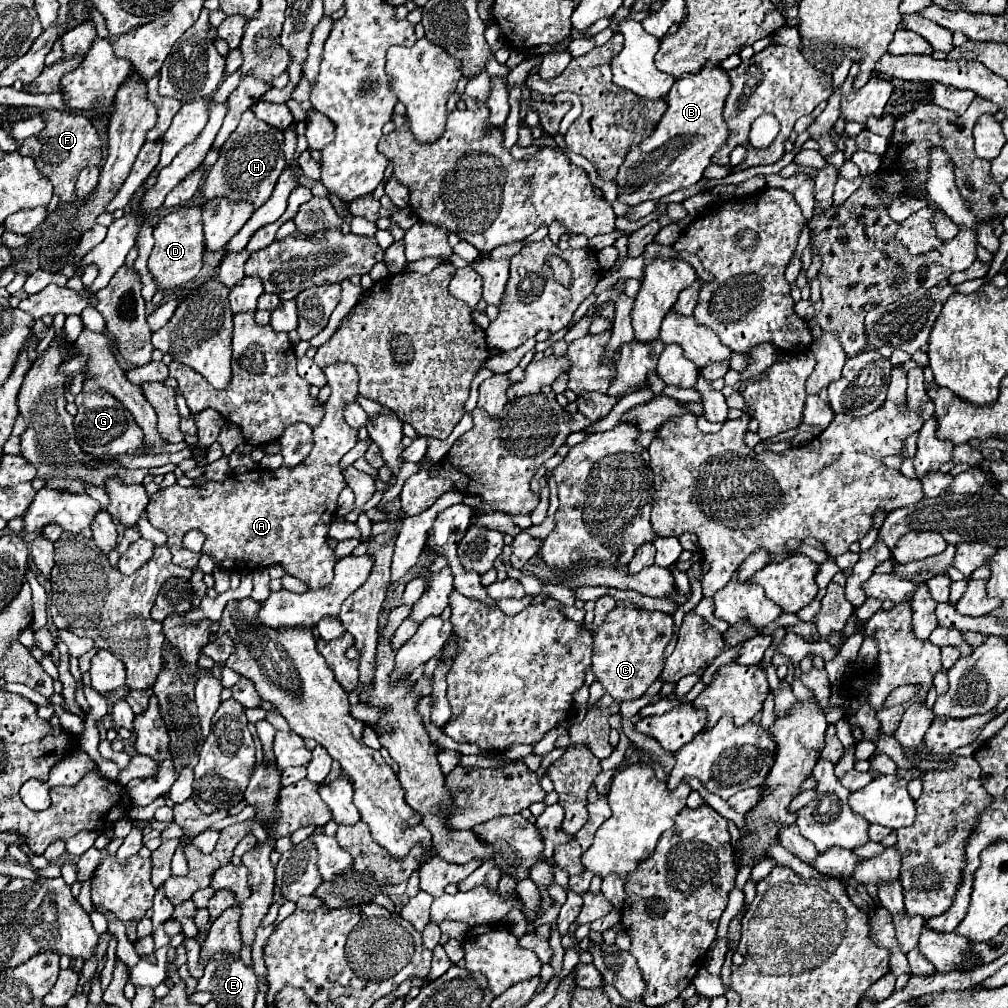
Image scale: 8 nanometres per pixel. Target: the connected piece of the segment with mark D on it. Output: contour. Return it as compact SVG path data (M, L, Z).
M198 206L180 208L178 212L166 214L154 226L154 248L148 258L148 272L152 274L156 286L160 290L178 288L192 278L202 268L202 254L204 254L204 232L202 232L202 210Z

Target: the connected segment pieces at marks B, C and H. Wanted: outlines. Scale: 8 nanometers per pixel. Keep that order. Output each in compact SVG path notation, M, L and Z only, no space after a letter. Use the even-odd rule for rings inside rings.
M706 64L706 68L702 68L702 72L698 72L698 74L682 76L674 82L674 86L668 92L668 108L666 108L664 116L658 120L658 124L654 126L650 136L646 136L640 144L634 144L628 150L628 154L614 178L614 184L618 186L618 200L622 204L638 206L646 200L656 202L662 196L668 196L680 188L688 188L702 178L702 172L710 164L712 154L728 138L728 128L726 128L726 122L722 120L722 108L724 108L724 100L726 100L728 92L730 92L728 74L720 66L712 66L712 64Z
M616 606L612 612L608 612L602 626L592 632L592 640L594 640L592 642L592 648L594 648L592 668L594 668L598 682L604 686L604 690L618 702L640 698L648 690L648 686L660 676L664 668L662 654L672 638L672 632L674 632L674 622L672 622L672 616L666 612L650 612L650 610L642 610L634 606Z
M250 110L244 112L238 128L224 142L218 162L204 178L200 192L202 198L210 200L214 196L230 196L230 200L252 200L254 206L262 206L272 196L274 186L286 168L282 144L284 134L278 128L258 120Z

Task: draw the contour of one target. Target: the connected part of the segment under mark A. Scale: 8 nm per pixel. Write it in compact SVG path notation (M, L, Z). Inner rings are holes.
M344 362L330 364L322 370L332 392L324 404L322 422L312 428L312 450L298 466L280 466L278 470L260 468L228 476L224 482L204 484L202 488L182 488L174 484L150 496L146 508L148 520L168 536L168 548L176 566L192 570L202 554L210 554L224 570L244 572L280 564L286 574L300 578L310 590L330 584L336 558L328 546L328 528L336 516L338 496L346 488L338 462L358 442L358 430L346 424L342 406L354 402L358 396L358 372ZM188 530L200 530L206 536L202 552L192 552L182 546Z

